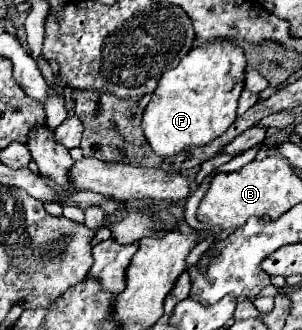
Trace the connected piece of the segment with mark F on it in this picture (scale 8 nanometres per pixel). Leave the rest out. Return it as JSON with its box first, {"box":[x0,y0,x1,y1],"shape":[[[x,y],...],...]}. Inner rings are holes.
{"box":[142,40,246,156],"shape":[[[214,40],[192,48],[180,64],[168,70],[144,110],[142,128],[158,156],[176,156],[186,146],[204,146],[224,134],[236,120],[236,104],[244,90],[246,56],[230,40]]]}

